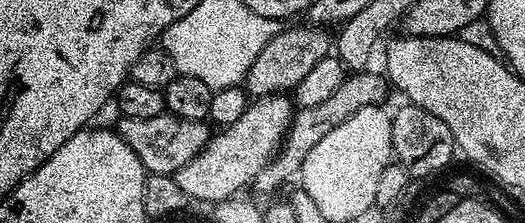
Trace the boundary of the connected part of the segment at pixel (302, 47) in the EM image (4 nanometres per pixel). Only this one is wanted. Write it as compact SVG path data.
M304 24L304 26L292 26L281 29L275 34L258 53L258 60L250 64L250 72L246 79L246 89L253 99L265 98L271 94L282 94L295 91L296 85L307 76L318 60L329 57L334 46L334 38L327 29L319 25Z

